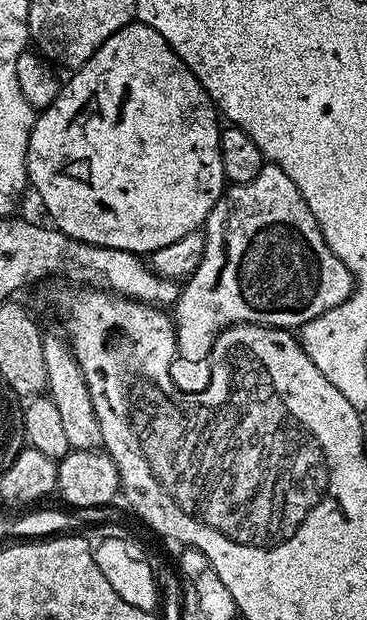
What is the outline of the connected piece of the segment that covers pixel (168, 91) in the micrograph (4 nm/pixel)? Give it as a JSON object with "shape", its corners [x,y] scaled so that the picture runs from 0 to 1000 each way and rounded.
{"shape":[[[365,37],[313,50],[313,56],[294,60],[259,82],[259,89],[237,95],[237,102],[196,113],[191,124],[199,126],[180,137],[174,132],[158,142],[155,158],[125,176],[98,184],[68,258],[76,297],[101,310],[114,334],[134,342],[134,350],[144,355],[136,358],[210,389],[270,398],[302,398],[324,405],[357,405],[376,411],[403,411],[433,398],[455,398],[455,392],[477,392],[477,385],[499,385],[499,379],[540,374],[556,365],[602,313],[613,310],[619,294],[608,276],[608,256],[597,250],[605,203],[591,202],[591,195],[597,197],[591,171],[564,153],[542,127],[531,127],[510,102],[499,102],[499,95],[477,89],[477,82],[455,69],[455,63],[433,56],[433,50]]]}

